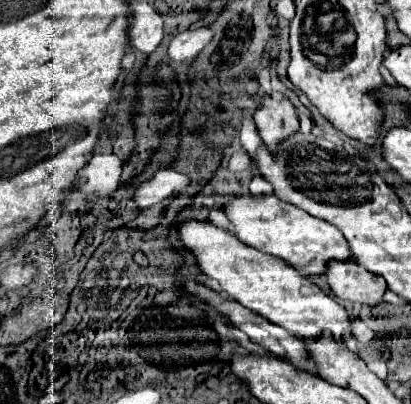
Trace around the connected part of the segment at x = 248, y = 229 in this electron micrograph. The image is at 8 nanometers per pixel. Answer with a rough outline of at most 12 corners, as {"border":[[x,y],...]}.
{"border":[[235,196],[237,238],[305,276],[353,252],[329,222],[275,196]]}

